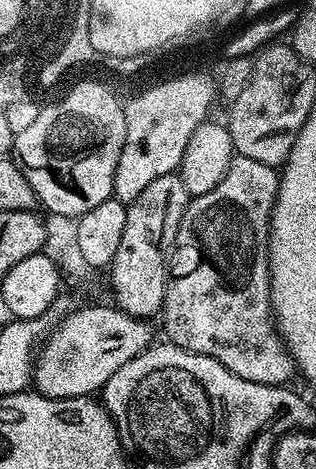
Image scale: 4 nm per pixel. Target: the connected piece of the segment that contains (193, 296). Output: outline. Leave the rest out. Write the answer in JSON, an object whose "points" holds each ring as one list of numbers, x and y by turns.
{"points":[[236,154,225,173,225,177,221,177,218,185,209,189,209,193,196,195,192,198,191,202,187,204,187,208,178,216,179,228,175,231,175,256,172,254,169,259,170,278,167,281,167,292,161,308,161,320,163,319,167,325,166,338,170,342,176,343,186,351,213,357,218,363,225,365,225,369,229,369,229,373,237,373,237,377,245,377,245,381,257,381,261,385,273,385,274,387,290,384,292,382,290,379,297,375,297,364,290,351,287,350,283,336,277,330,271,306,271,262,267,256,267,246,271,240,271,214,275,208,275,198,279,192,279,177,280,172,276,168,261,165,261,161,253,161,253,157]]}

